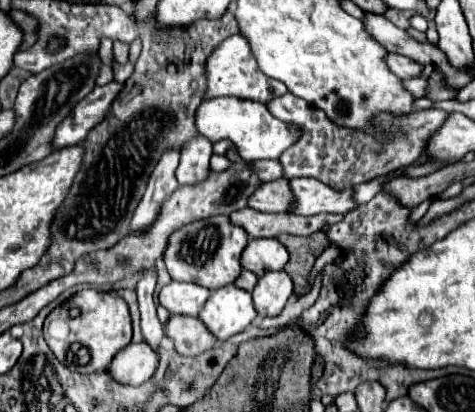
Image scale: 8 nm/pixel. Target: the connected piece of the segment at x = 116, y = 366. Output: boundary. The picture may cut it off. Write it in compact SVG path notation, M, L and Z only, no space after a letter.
M130 343L110 363L110 375L122 385L142 385L158 367L158 355L146 343Z

